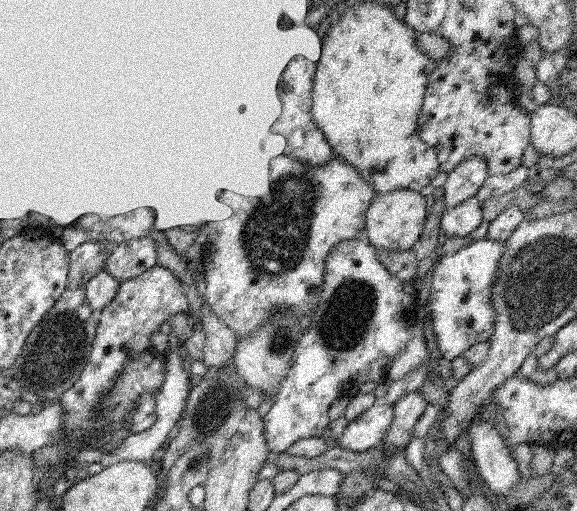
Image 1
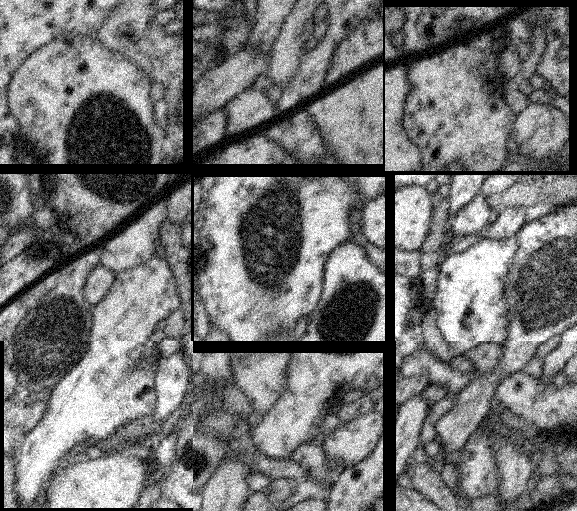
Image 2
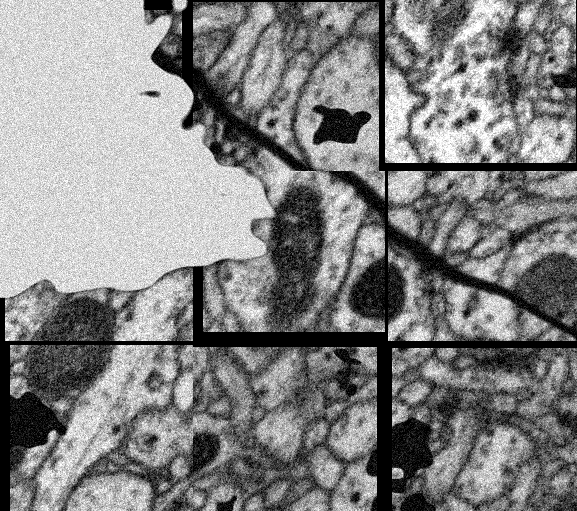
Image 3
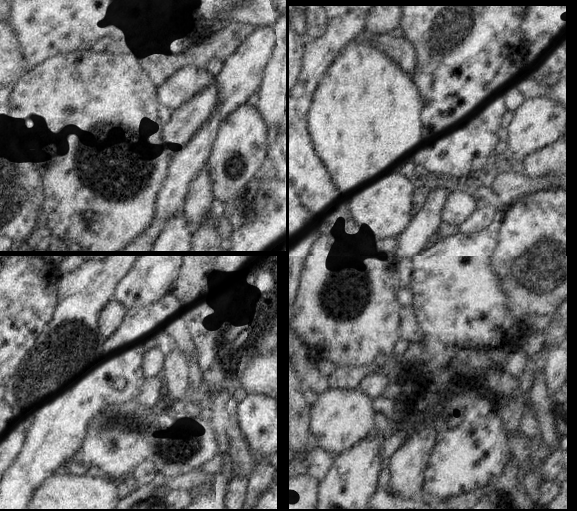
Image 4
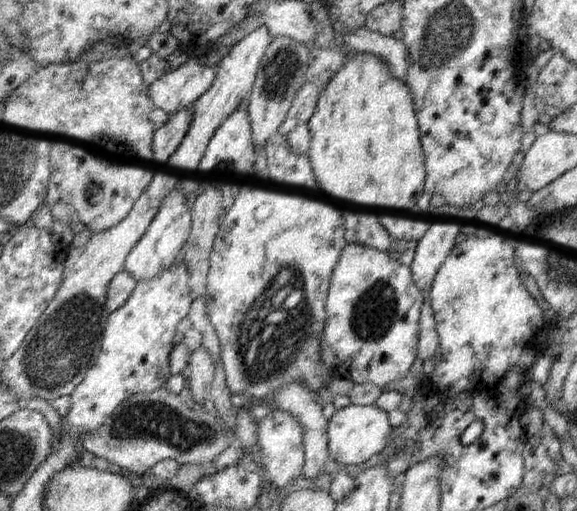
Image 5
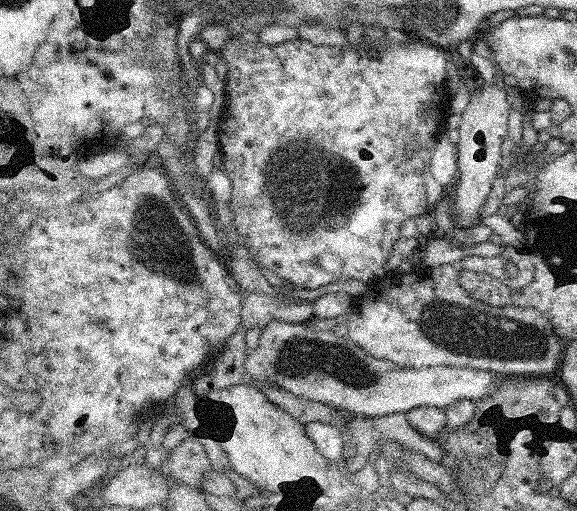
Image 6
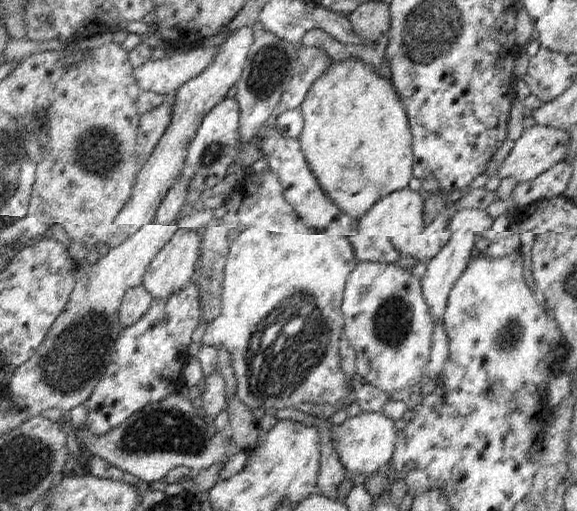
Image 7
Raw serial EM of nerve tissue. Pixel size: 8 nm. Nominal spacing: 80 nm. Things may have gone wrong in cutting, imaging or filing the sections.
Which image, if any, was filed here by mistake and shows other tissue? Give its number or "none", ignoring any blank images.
6

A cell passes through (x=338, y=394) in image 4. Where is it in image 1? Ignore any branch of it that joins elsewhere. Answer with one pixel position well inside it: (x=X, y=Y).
(x=367, y=433)

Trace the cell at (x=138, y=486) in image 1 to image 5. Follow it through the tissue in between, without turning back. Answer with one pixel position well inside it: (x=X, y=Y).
(x=80, y=505)

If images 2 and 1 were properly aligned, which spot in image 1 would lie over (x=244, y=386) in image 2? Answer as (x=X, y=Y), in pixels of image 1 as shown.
(x=250, y=381)

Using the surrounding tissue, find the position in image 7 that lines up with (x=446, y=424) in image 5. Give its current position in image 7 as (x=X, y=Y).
(x=459, y=432)

